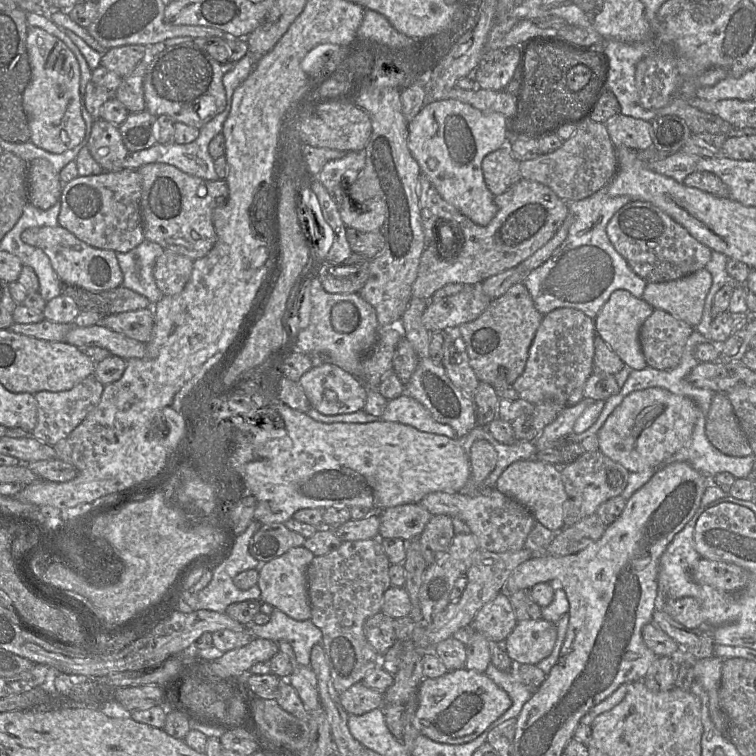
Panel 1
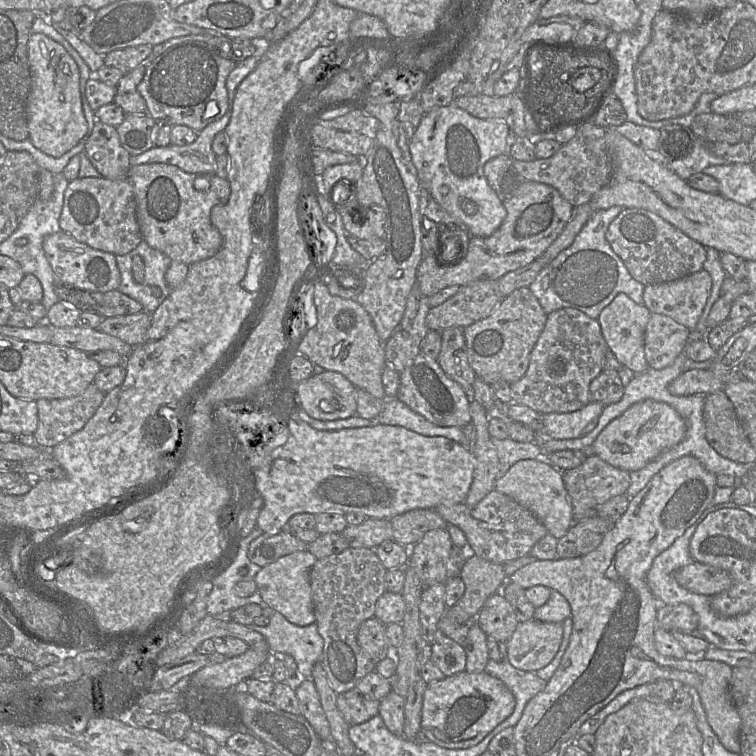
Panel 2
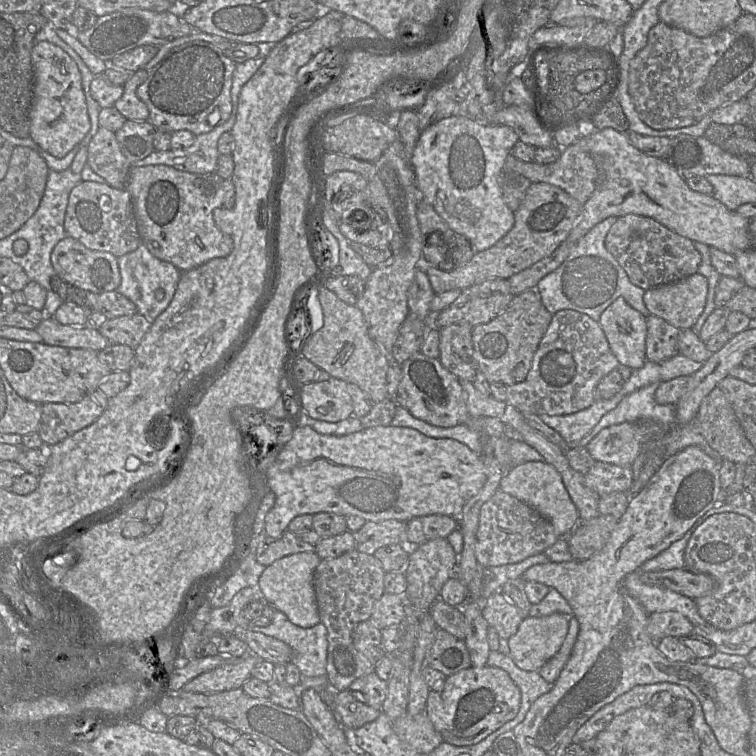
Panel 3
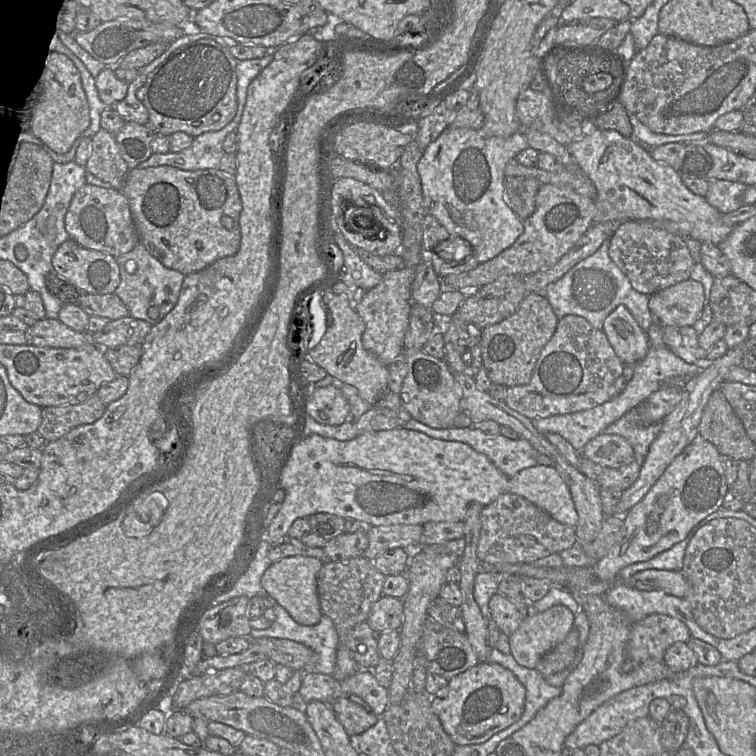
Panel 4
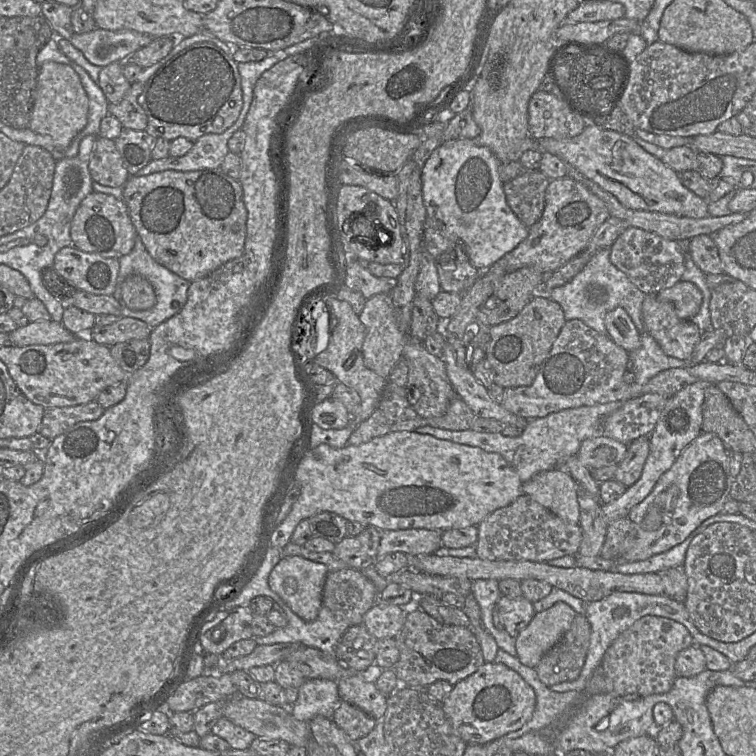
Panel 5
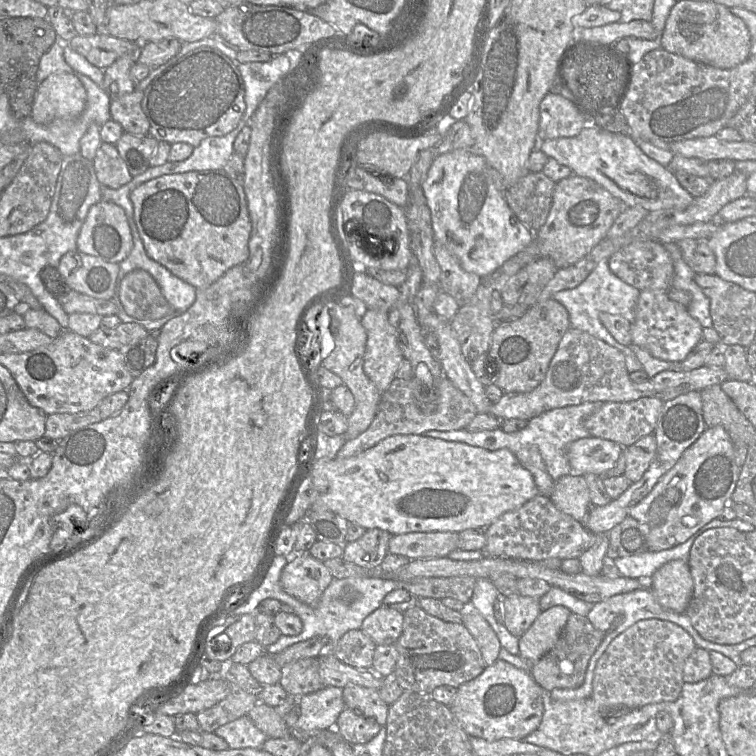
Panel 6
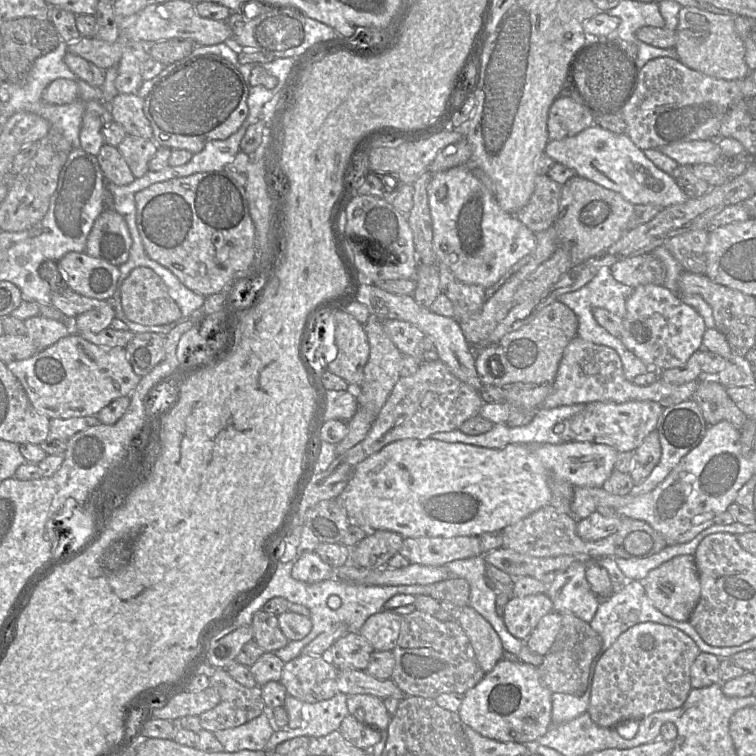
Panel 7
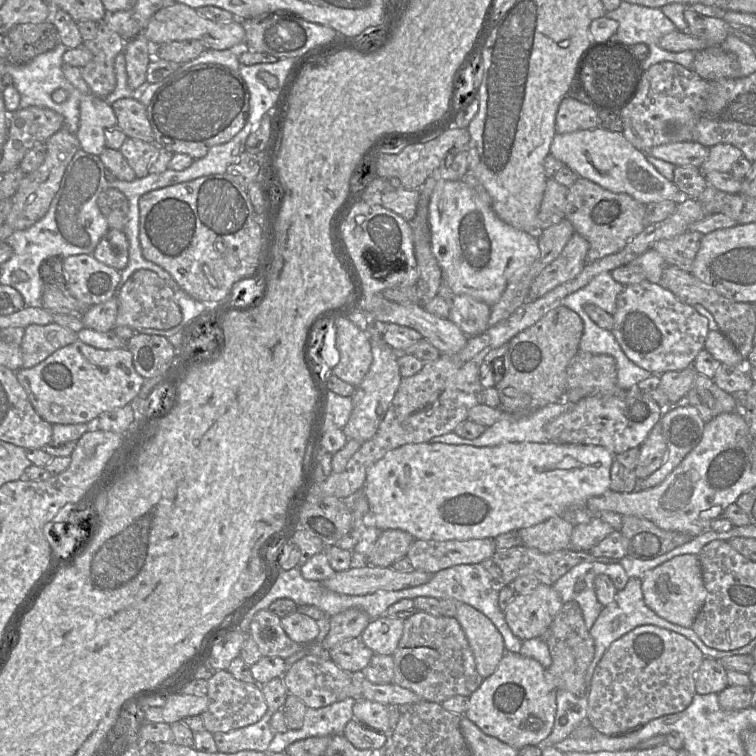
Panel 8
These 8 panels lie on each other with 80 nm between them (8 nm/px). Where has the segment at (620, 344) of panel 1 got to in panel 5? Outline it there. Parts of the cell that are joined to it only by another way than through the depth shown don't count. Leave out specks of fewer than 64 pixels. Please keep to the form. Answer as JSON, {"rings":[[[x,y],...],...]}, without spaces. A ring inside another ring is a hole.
{"rings":[[[622,307],[615,308],[605,316],[607,335],[628,353],[641,345],[641,334]]]}

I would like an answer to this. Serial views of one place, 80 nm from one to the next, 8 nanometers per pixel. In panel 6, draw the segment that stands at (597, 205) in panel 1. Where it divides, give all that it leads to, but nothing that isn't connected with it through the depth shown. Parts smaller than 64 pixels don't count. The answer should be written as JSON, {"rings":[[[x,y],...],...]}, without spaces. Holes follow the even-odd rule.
{"rings":[[[604,259],[599,262],[589,276],[576,288],[562,290],[553,295],[553,299],[561,303],[569,313],[569,321],[572,328],[587,332],[588,334],[603,340],[610,346],[624,354],[625,366],[629,373],[642,370],[642,365],[629,346],[618,343],[608,332],[599,319],[599,314],[608,312],[621,315],[630,323],[634,321],[635,307],[640,291],[618,278],[609,268],[609,262]]]}

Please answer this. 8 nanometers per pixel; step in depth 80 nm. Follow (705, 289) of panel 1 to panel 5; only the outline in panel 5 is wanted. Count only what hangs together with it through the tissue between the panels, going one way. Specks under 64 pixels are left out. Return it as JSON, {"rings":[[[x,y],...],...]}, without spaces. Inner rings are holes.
{"rings":[[[679,281],[674,286],[661,290],[656,294],[656,298],[671,303],[677,316],[688,321],[699,312],[703,301],[700,289],[688,281]]]}

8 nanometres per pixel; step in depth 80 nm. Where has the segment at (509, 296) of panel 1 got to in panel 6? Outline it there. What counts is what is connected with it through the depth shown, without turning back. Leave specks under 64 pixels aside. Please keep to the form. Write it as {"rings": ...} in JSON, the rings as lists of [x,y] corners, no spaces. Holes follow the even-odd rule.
{"rings":[[[553,298],[536,302],[518,318],[498,322],[487,351],[487,359],[497,368],[493,384],[503,393],[533,391],[544,380],[559,342],[570,327],[567,309]]]}

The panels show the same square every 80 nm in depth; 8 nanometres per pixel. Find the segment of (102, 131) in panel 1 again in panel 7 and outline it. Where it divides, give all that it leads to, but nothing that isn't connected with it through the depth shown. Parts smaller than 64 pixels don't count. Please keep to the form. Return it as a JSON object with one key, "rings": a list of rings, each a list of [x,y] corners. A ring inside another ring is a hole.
{"rings":[[[104,143],[96,157],[106,182],[123,186],[135,180],[117,147]]]}

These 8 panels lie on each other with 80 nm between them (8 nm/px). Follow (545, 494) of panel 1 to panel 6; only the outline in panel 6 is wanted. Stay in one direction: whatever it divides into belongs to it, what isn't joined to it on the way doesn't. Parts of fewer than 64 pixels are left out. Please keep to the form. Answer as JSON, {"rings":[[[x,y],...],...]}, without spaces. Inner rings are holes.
{"rings":[[[562,476],[556,481],[549,498],[559,510],[579,522],[585,521],[592,506],[583,476]]]}

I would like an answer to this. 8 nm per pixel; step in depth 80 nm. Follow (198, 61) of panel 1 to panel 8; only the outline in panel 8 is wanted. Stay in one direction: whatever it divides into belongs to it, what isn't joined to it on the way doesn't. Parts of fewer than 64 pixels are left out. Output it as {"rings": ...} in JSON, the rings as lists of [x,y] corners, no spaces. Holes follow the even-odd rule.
{"rings":[[[181,64],[161,85],[146,106],[147,118],[154,132],[154,143],[174,154],[186,154],[193,160],[203,158],[210,148],[230,141],[246,124],[250,115],[249,89],[238,70],[221,64]]]}

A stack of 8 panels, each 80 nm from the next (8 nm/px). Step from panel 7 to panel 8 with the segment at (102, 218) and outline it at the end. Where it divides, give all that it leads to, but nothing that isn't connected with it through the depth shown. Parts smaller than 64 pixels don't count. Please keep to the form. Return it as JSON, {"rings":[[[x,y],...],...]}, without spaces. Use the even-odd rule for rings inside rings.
{"rings":[[[109,229],[97,244],[93,257],[98,261],[123,270],[128,264],[129,242],[124,231]]]}

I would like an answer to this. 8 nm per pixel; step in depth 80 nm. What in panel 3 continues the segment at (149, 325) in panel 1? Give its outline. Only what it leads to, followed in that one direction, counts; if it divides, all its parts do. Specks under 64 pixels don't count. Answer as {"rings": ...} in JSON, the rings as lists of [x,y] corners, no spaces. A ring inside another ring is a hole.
{"rings":[[[138,312],[107,319],[98,329],[110,344],[127,345],[135,349],[151,327],[151,321]]]}

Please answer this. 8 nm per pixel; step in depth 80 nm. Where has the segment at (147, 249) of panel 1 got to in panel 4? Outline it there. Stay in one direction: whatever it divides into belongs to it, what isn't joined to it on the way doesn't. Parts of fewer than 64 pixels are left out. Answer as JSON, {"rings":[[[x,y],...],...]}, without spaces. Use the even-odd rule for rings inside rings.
{"rings":[[[140,242],[130,252],[115,258],[120,270],[120,283],[115,293],[128,308],[130,316],[144,320],[151,326],[160,322],[176,305],[185,275],[165,267]],[[129,260],[136,262],[134,273],[128,273],[125,269]]]}

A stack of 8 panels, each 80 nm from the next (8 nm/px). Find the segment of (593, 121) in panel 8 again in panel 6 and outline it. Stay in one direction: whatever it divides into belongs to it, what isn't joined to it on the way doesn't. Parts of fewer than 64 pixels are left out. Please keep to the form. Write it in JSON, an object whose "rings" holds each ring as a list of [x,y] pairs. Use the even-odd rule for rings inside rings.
{"rings":[[[548,93],[539,107],[539,142],[577,136],[591,120],[575,103],[561,95]]]}

